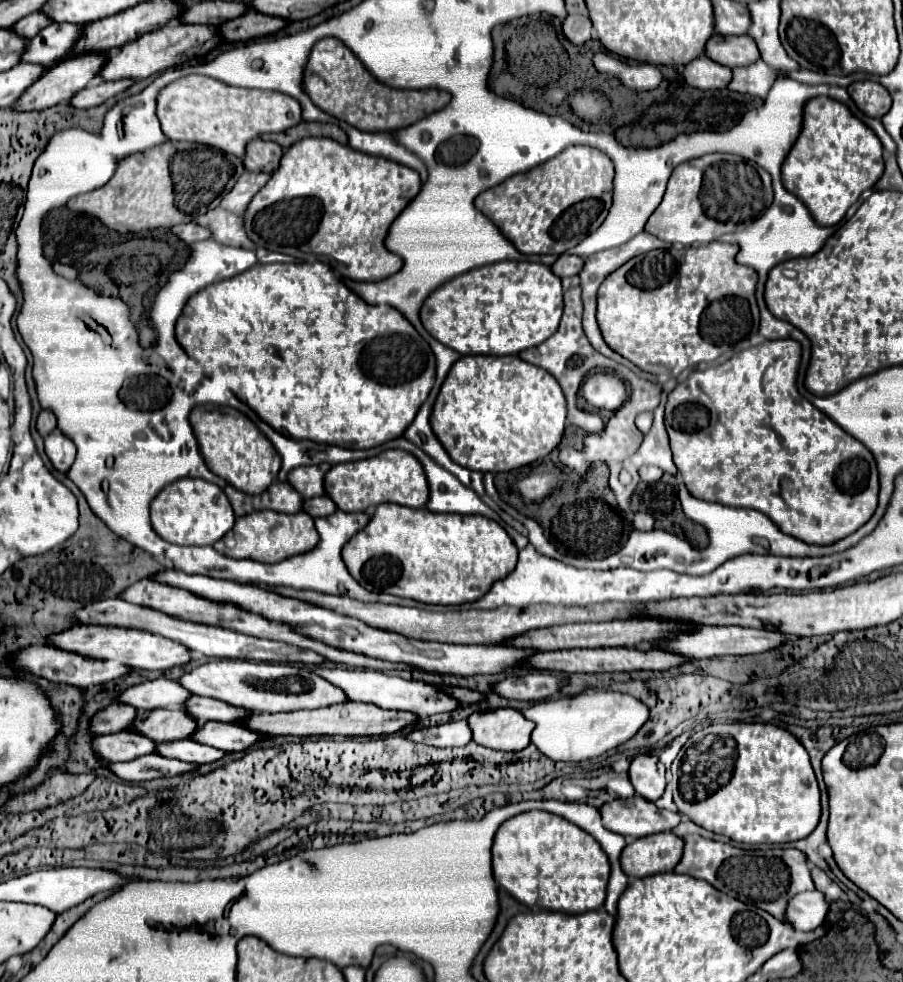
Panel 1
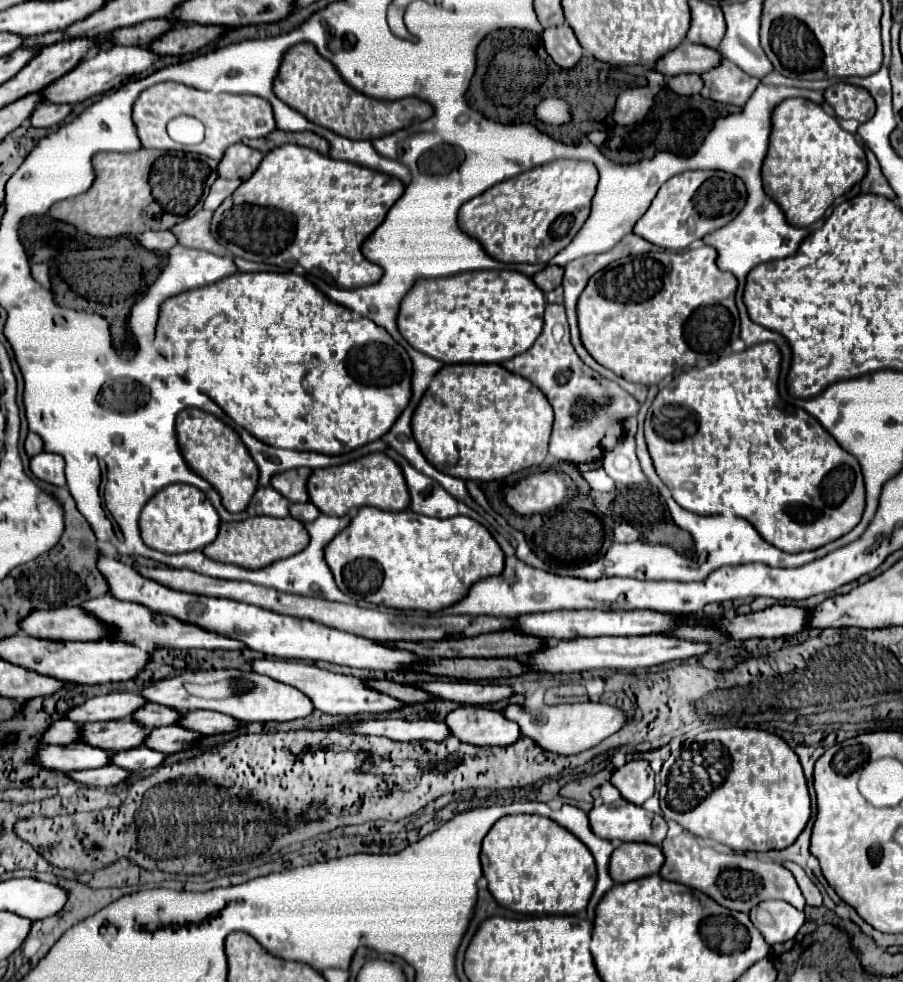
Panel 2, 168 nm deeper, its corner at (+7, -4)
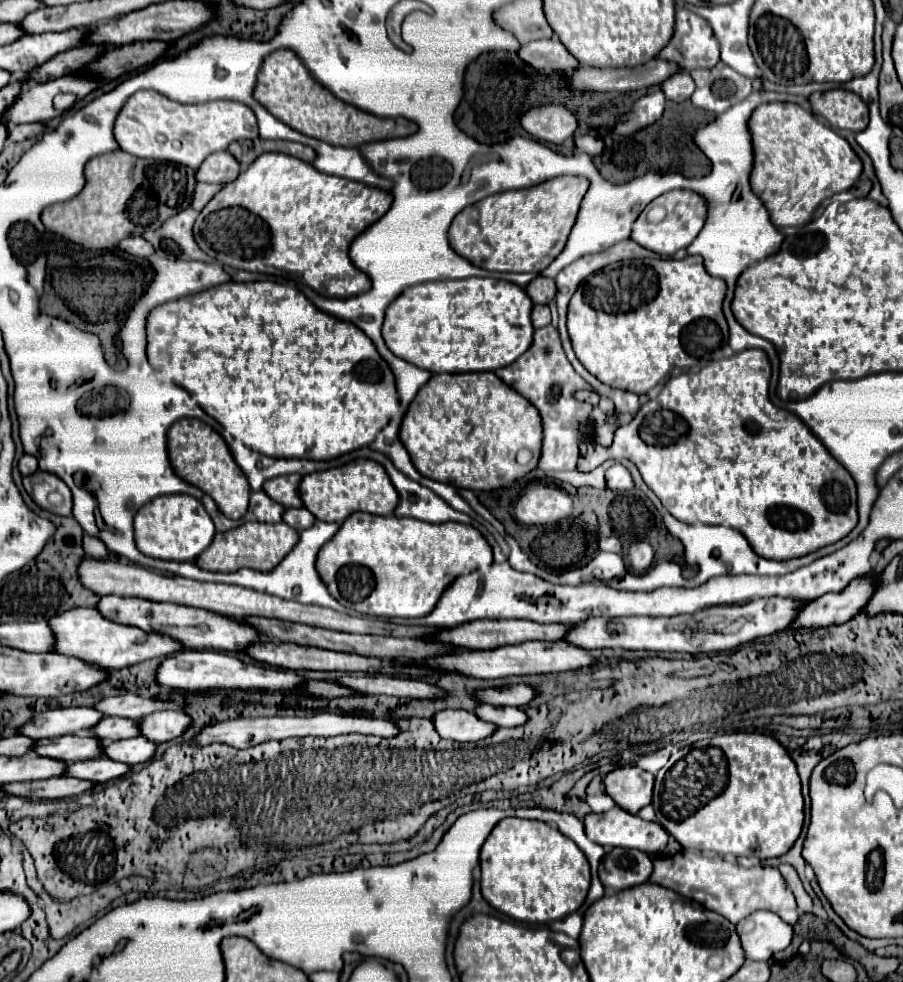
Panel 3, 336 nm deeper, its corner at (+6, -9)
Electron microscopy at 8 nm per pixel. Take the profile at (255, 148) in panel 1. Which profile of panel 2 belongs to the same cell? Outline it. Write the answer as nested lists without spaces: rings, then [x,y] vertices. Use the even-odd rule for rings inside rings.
[[[244,143],[230,145],[218,163],[218,175],[222,179],[246,179],[262,161],[262,153],[246,147]]]

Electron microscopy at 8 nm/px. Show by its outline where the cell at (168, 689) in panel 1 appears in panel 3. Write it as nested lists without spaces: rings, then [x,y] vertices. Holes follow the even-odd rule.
[[[57,708],[37,714],[33,722],[21,730],[21,734],[33,740],[77,734],[95,728],[103,718],[105,716],[95,708]]]

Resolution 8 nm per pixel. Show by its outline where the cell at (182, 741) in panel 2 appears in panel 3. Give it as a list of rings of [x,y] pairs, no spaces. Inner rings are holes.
[[[137,736],[137,738],[129,738],[129,740],[119,740],[119,742],[111,742],[107,744],[107,758],[117,760],[117,762],[125,762],[125,764],[143,764],[153,760],[157,750],[157,744]]]

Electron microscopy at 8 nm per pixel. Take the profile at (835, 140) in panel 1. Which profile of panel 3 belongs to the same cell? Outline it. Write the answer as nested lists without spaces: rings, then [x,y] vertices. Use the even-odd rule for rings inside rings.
[[[763,104],[751,116],[749,126],[755,142],[751,188],[767,206],[771,222],[777,228],[803,226],[811,222],[823,200],[837,192],[849,190],[863,172],[863,162],[849,142],[829,126],[823,126],[799,104]]]

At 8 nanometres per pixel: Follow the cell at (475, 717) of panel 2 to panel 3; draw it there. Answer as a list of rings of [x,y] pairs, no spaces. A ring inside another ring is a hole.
[[[441,710],[433,718],[441,738],[455,742],[479,742],[495,734],[499,726],[483,722],[475,712],[467,710]]]

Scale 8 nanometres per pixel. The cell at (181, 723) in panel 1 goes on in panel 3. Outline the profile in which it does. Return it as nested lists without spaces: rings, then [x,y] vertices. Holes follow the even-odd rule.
[[[59,736],[59,738],[45,738],[37,740],[33,752],[39,756],[59,758],[65,762],[79,762],[103,756],[103,744],[99,738],[83,738],[83,736]]]

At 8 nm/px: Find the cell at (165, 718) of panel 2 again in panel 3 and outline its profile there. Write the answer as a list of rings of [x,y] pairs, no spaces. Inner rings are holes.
[[[107,716],[103,722],[99,722],[99,726],[95,726],[95,734],[103,738],[103,742],[113,742],[113,740],[141,736],[141,730],[139,730],[139,720]]]

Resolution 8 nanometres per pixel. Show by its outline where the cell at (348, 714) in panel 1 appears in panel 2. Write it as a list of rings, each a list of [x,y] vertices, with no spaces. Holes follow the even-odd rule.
[[[184,711],[182,721],[178,721],[178,727],[202,733],[202,735],[218,735],[234,731],[240,723],[230,717],[216,711]]]

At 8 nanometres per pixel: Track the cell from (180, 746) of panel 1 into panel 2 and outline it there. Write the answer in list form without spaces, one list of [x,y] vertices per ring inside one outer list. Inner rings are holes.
[[[138,747],[138,749],[110,753],[110,765],[118,765],[130,773],[142,773],[146,769],[154,769],[162,765],[164,757],[166,757],[164,753],[158,753],[146,747]]]

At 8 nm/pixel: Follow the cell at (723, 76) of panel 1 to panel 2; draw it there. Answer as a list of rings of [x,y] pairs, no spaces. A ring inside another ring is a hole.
[[[686,73],[686,75],[668,77],[668,87],[678,95],[694,95],[704,87],[704,81],[694,73]]]

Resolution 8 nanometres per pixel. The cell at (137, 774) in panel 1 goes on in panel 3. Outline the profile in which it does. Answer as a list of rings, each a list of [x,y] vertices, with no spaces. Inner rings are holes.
[[[47,778],[47,780],[37,780],[37,782],[19,782],[19,784],[5,784],[1,786],[7,794],[13,796],[23,796],[23,798],[41,798],[41,800],[55,800],[55,798],[67,798],[67,796],[77,796],[87,790],[93,790],[97,782],[87,782],[81,778]]]

